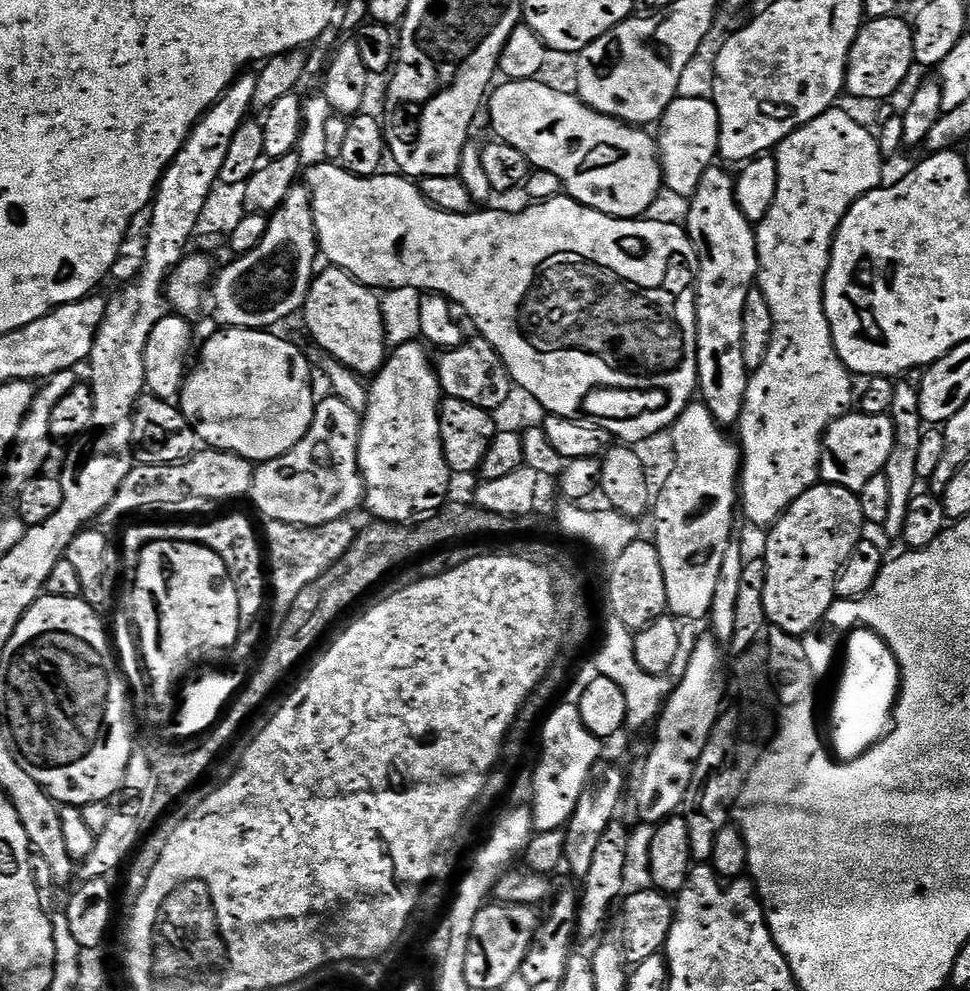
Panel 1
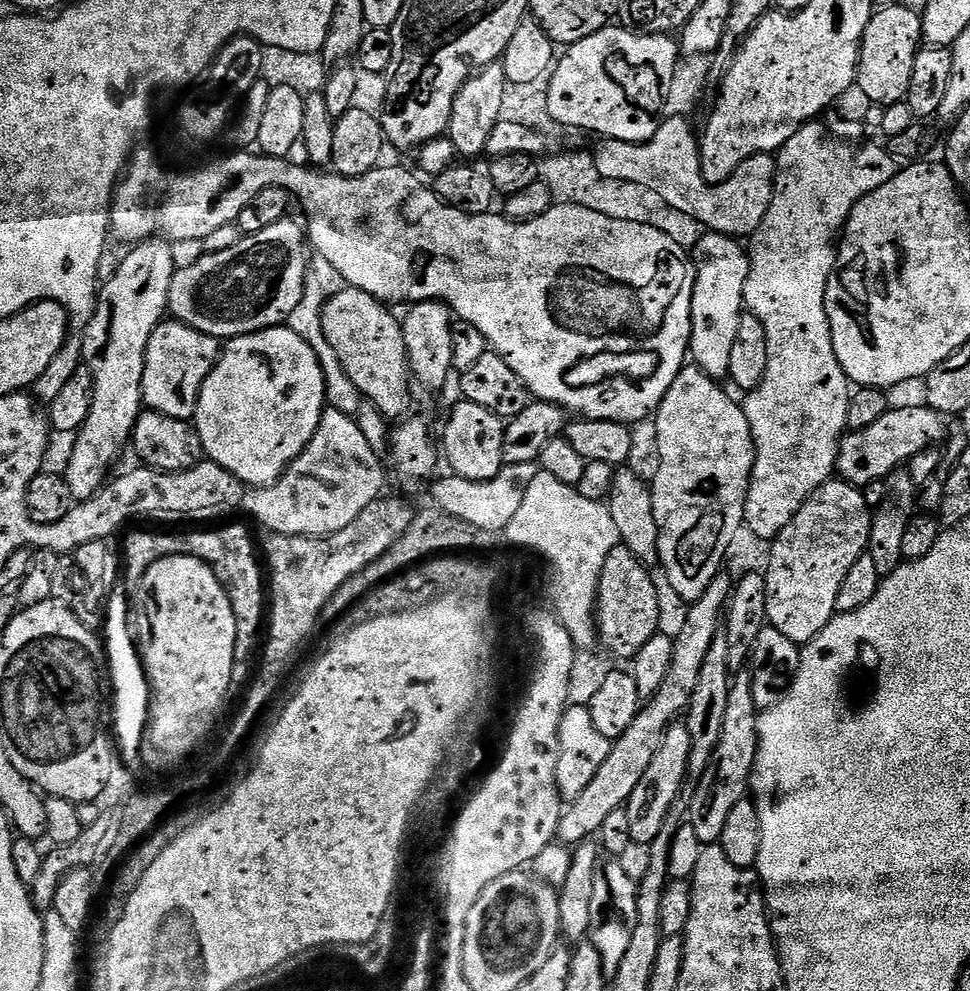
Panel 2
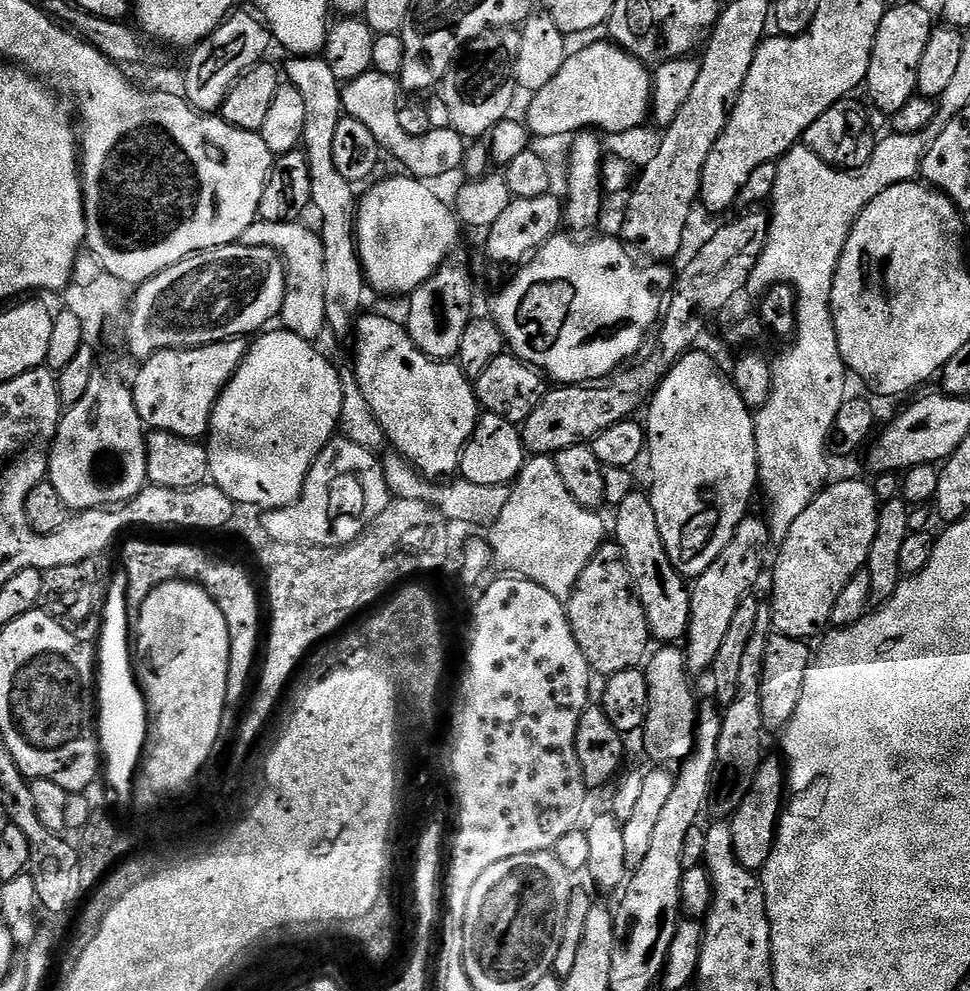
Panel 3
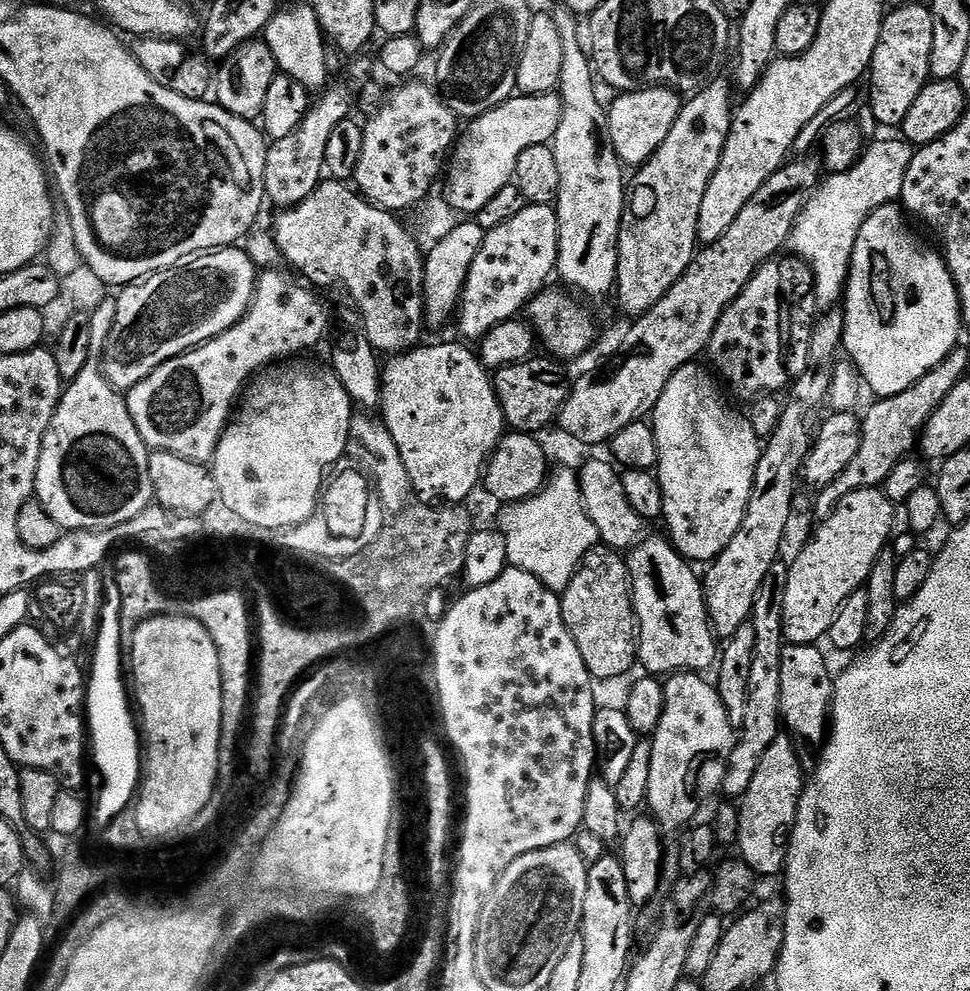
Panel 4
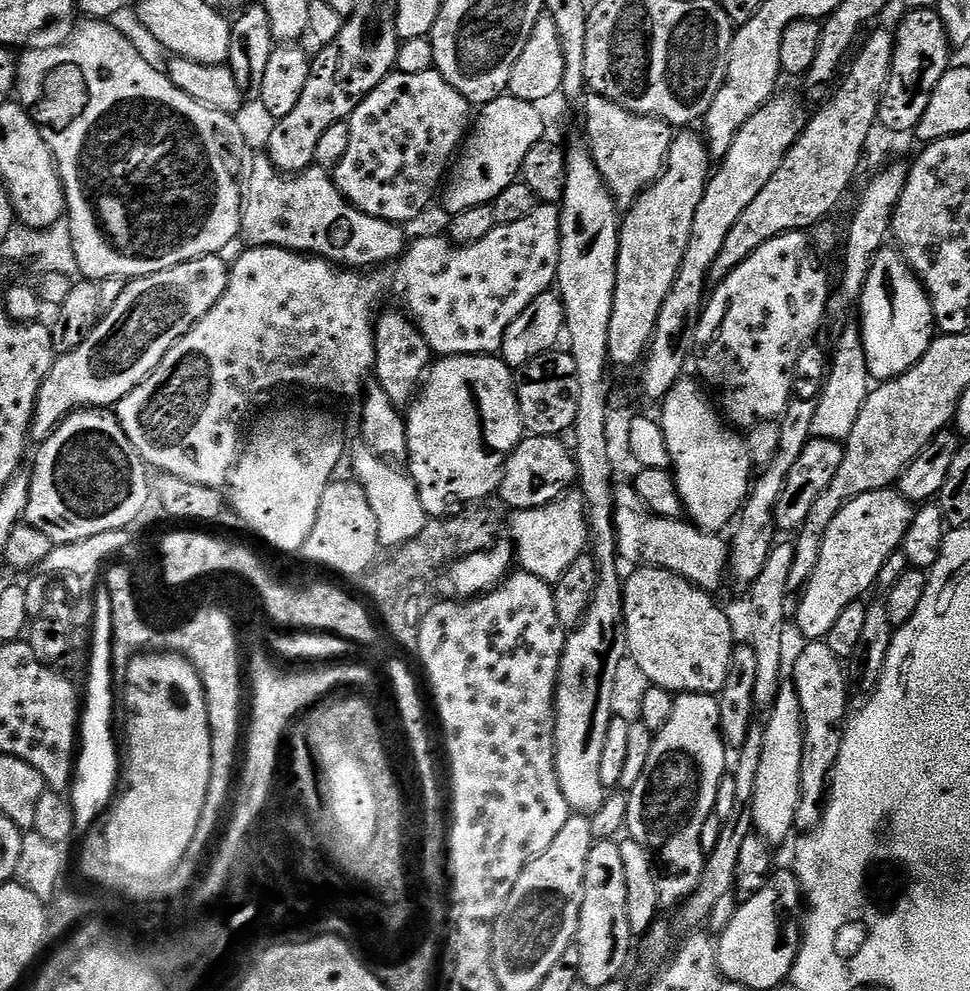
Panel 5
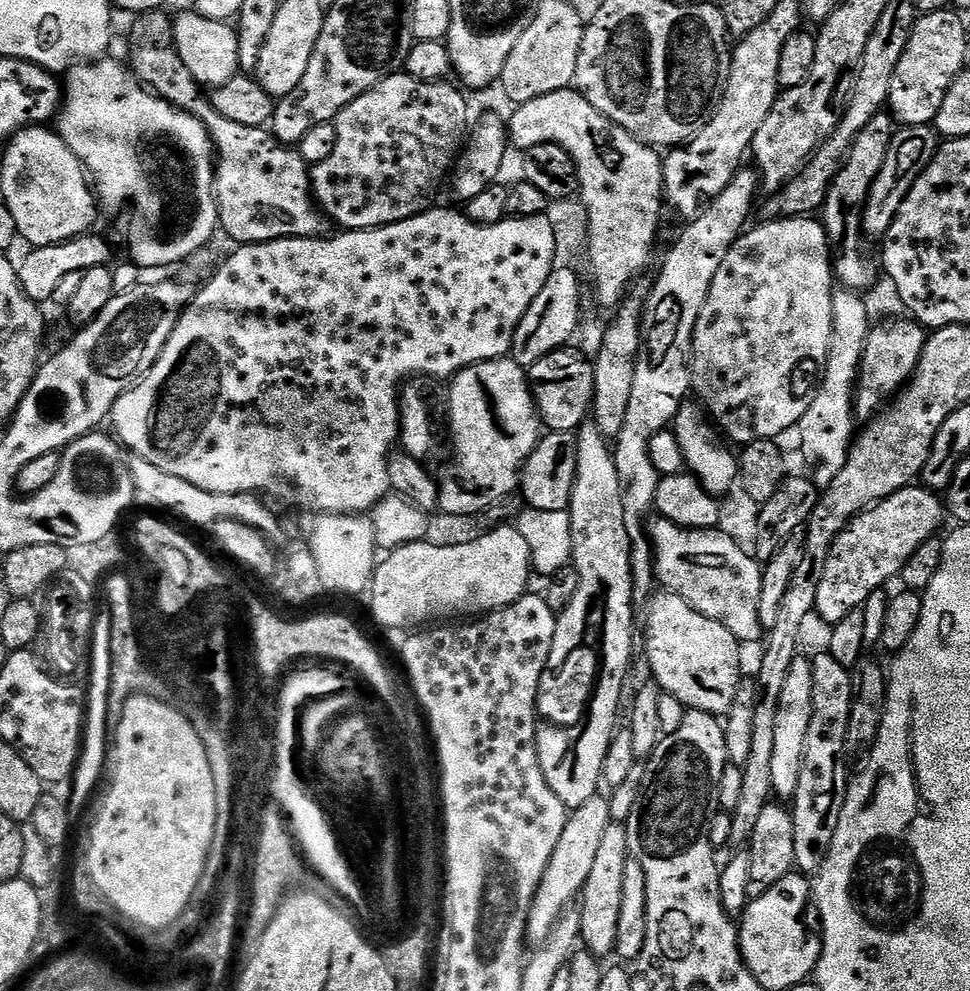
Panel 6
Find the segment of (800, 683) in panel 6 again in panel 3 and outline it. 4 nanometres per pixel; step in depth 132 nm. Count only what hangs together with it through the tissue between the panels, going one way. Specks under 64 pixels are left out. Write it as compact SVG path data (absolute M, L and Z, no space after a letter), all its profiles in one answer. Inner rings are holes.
M765 755L754 774L750 790L730 818L734 854L738 854L738 862L742 867L754 873L763 870L770 858L776 841L776 828L780 825L780 814L786 803L786 764L779 755L776 756Z

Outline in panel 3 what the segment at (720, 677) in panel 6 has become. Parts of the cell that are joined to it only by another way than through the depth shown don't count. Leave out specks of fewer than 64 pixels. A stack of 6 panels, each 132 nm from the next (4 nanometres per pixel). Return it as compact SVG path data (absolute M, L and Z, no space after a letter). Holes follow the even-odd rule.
M633 490L621 504L615 505L616 536L614 543L622 546L626 554L626 566L636 587L636 596L642 602L648 619L648 630L660 642L680 642L688 635L690 622L690 588L685 577L676 573L676 568L666 554L662 542L662 530L658 530L658 517L654 514L651 495L647 491Z

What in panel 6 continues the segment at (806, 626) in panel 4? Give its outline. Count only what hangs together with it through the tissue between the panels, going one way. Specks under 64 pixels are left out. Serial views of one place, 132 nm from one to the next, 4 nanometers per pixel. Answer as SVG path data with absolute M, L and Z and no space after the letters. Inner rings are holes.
M909 486L890 494L890 498L877 500L871 508L854 517L841 536L834 542L828 555L826 566L822 570L822 578L816 587L816 610L827 624L837 624L846 614L863 608L867 599L878 588L883 588L888 580L895 580L900 575L902 566L912 556L914 550L927 540L937 535L940 523L946 520L946 508L937 493L928 491L923 486Z

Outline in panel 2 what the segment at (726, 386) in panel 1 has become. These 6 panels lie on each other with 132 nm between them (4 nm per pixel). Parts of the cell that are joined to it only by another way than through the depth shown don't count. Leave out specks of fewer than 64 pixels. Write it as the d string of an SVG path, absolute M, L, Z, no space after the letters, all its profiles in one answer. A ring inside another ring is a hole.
M705 231L694 249L696 285L694 286L692 305L690 306L690 330L692 331L692 337L688 347L695 367L701 368L711 380L717 382L728 380L730 349L734 346L735 336L738 335L740 316L746 310L744 307L744 291L746 290L746 278L750 274L750 262L748 261L749 253L746 251L745 245L743 248L740 244L743 243L731 236Z

